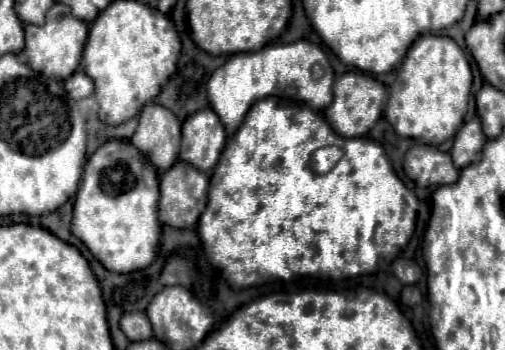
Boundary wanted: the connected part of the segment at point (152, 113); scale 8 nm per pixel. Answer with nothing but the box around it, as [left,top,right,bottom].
[131,104,181,172]

